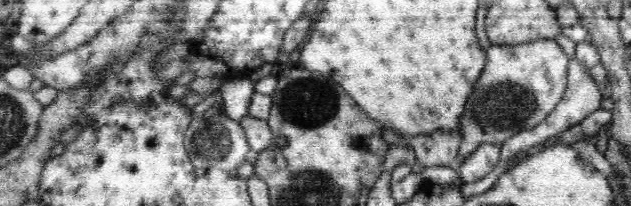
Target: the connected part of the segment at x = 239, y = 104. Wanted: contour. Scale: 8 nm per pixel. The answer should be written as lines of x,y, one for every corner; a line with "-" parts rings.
239,77
235,80
226,79
218,89
225,104
225,114
239,121
249,112
249,102
255,93
255,83
248,77

